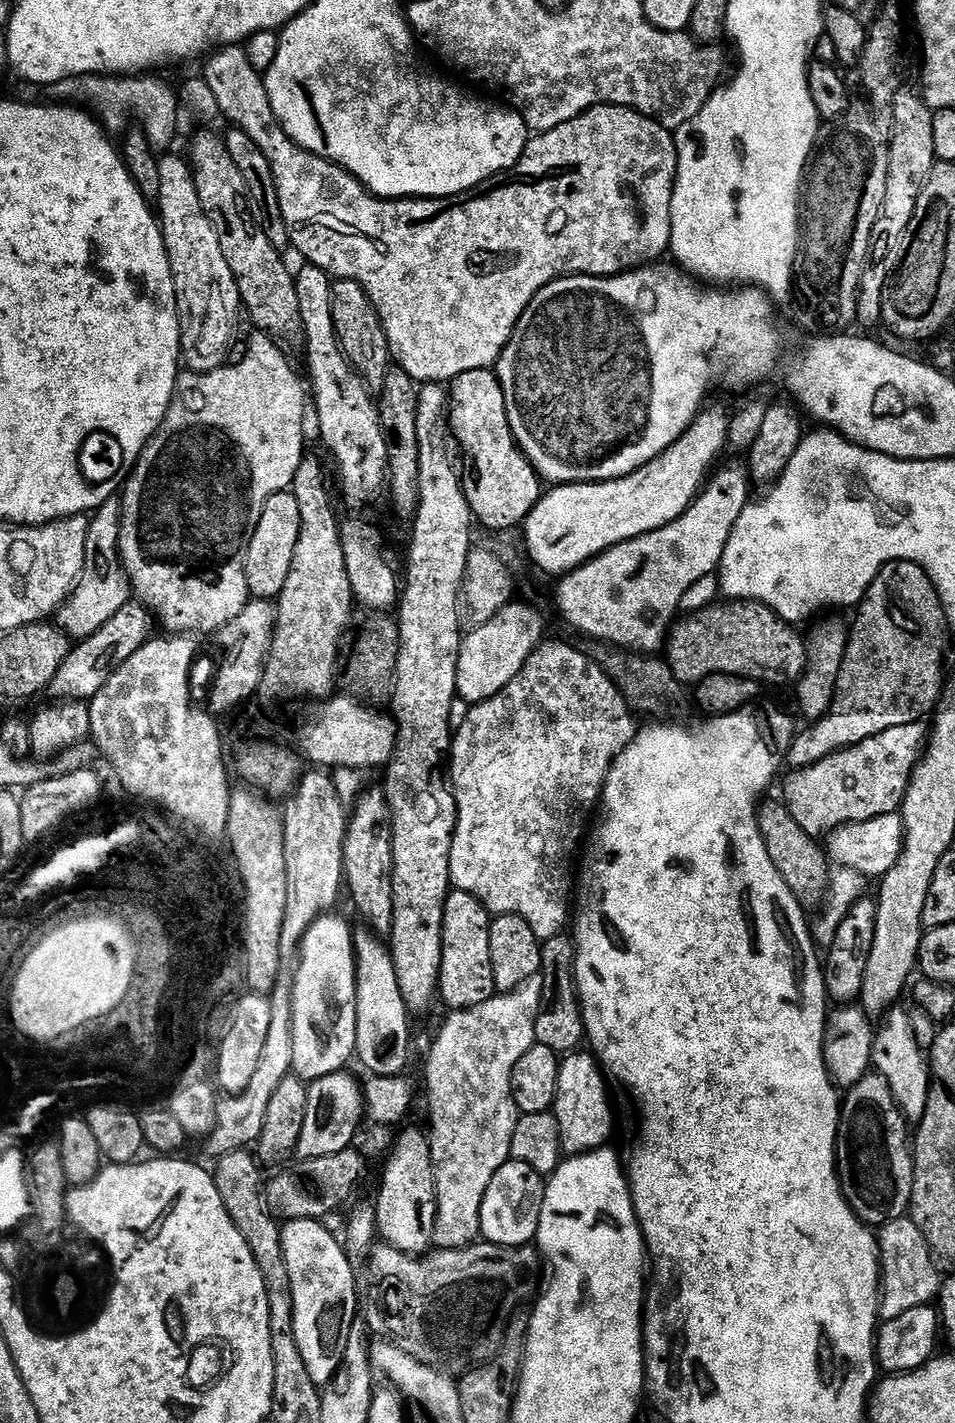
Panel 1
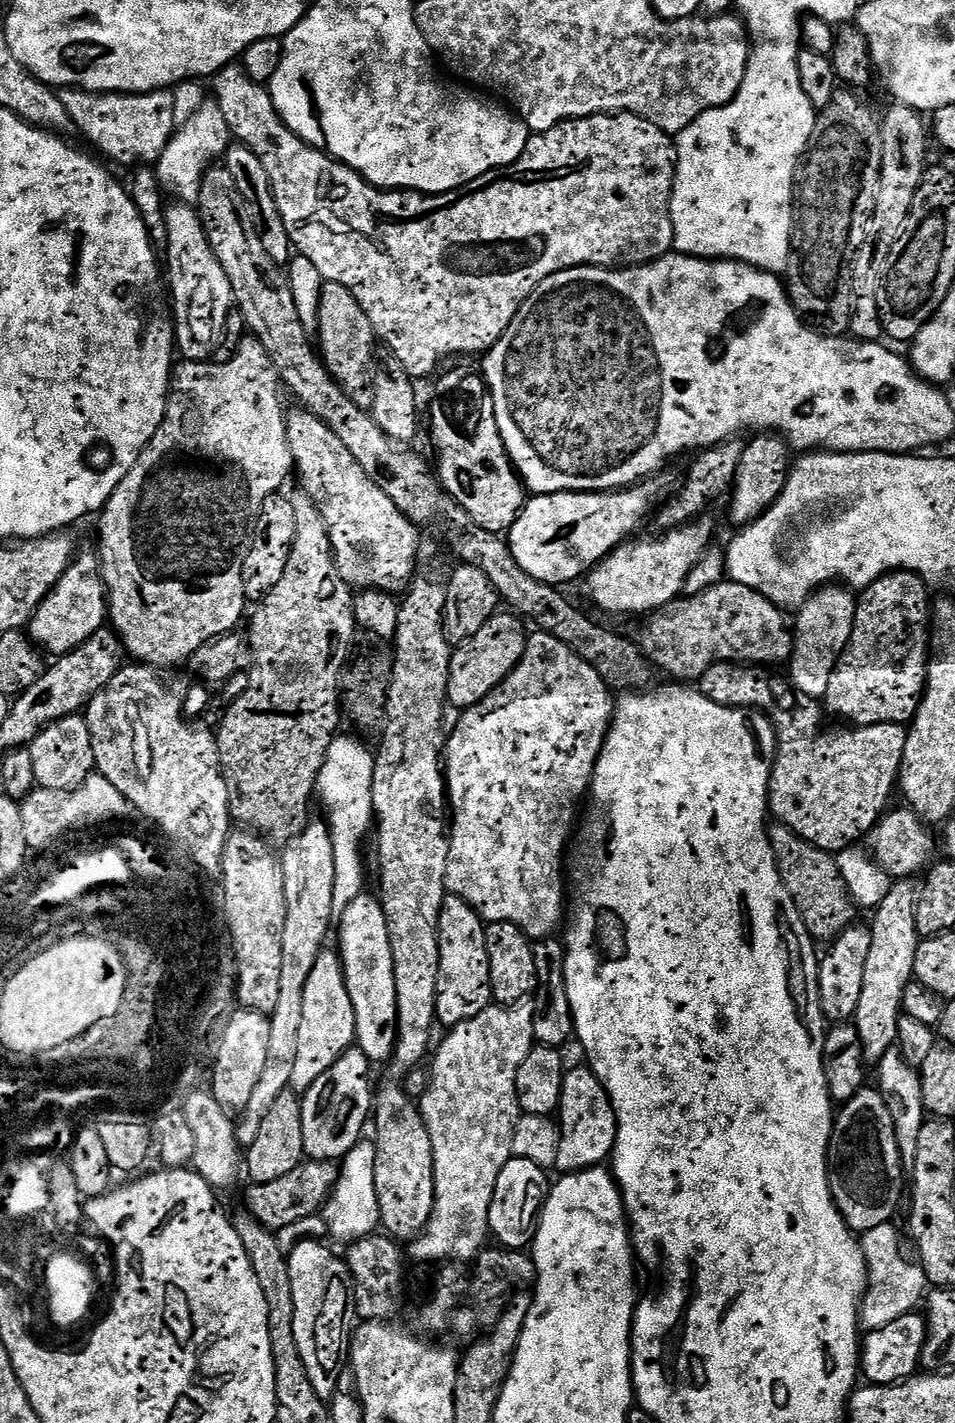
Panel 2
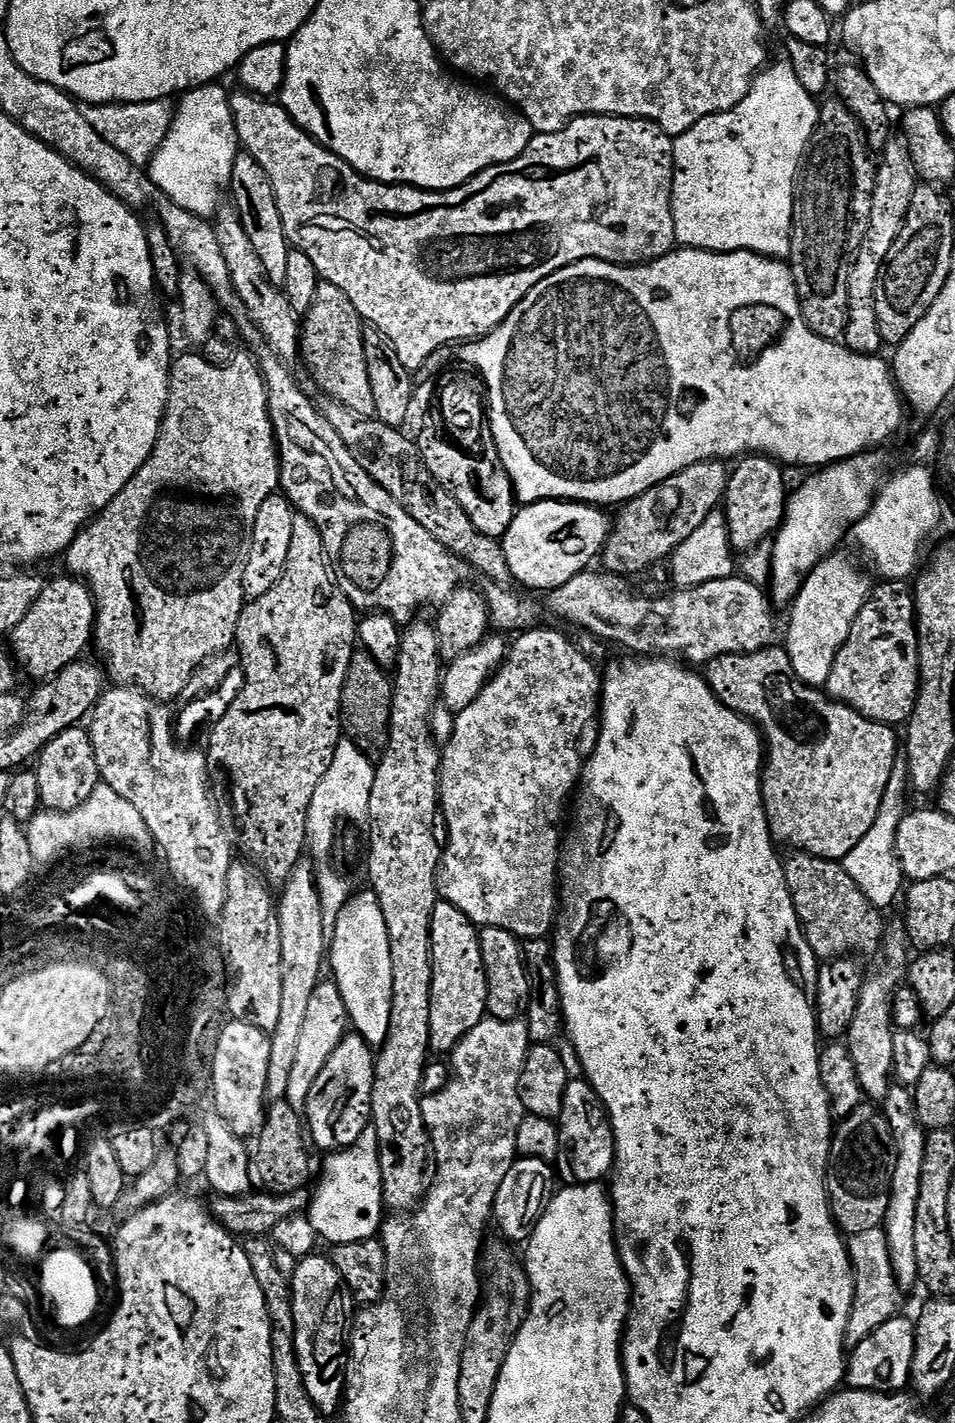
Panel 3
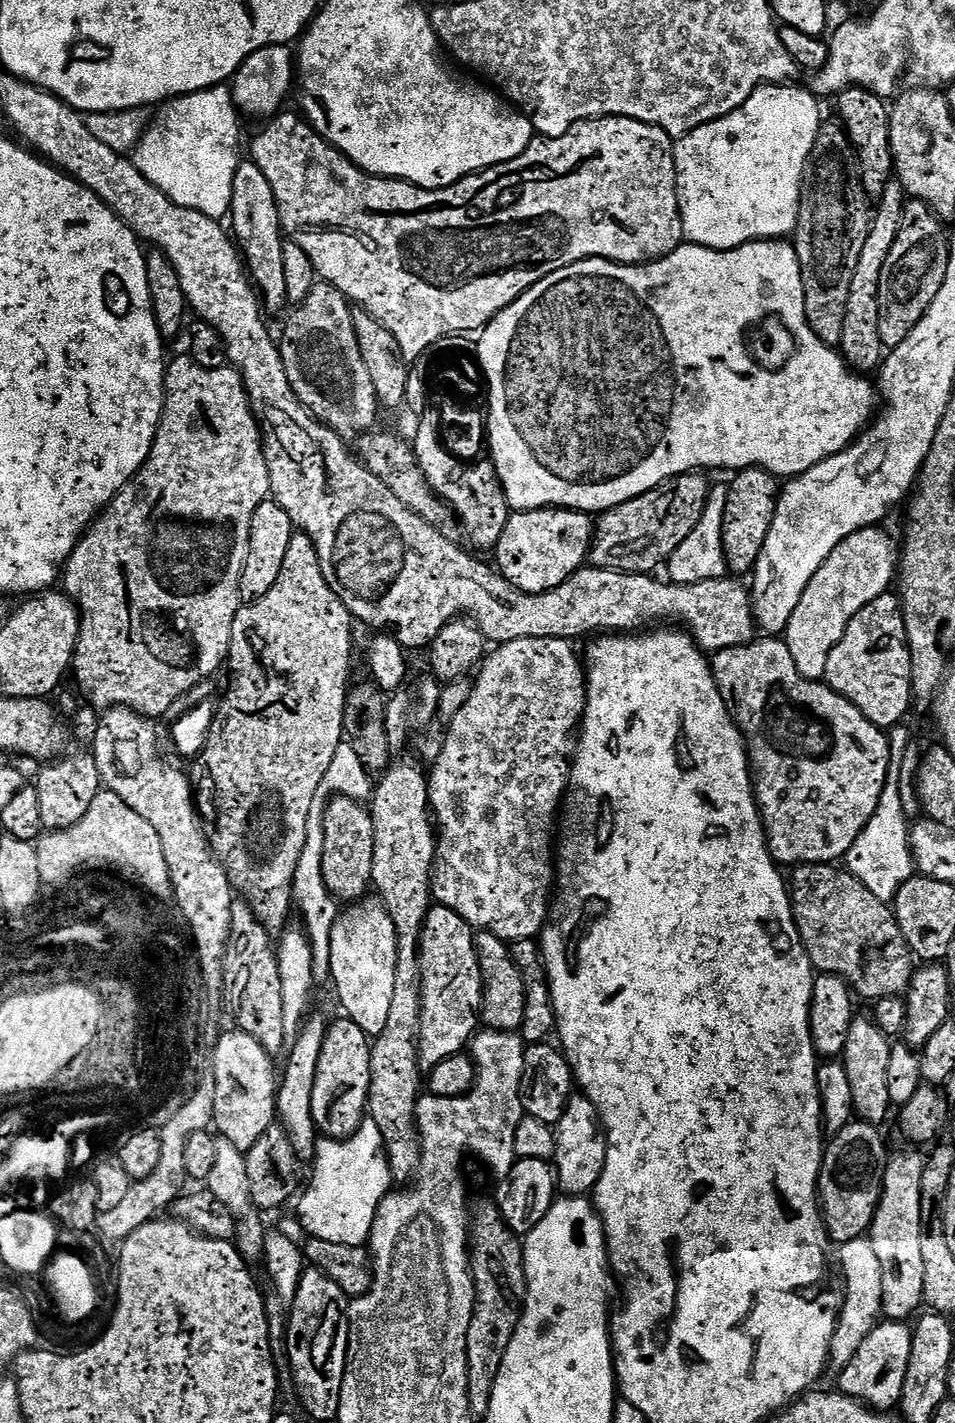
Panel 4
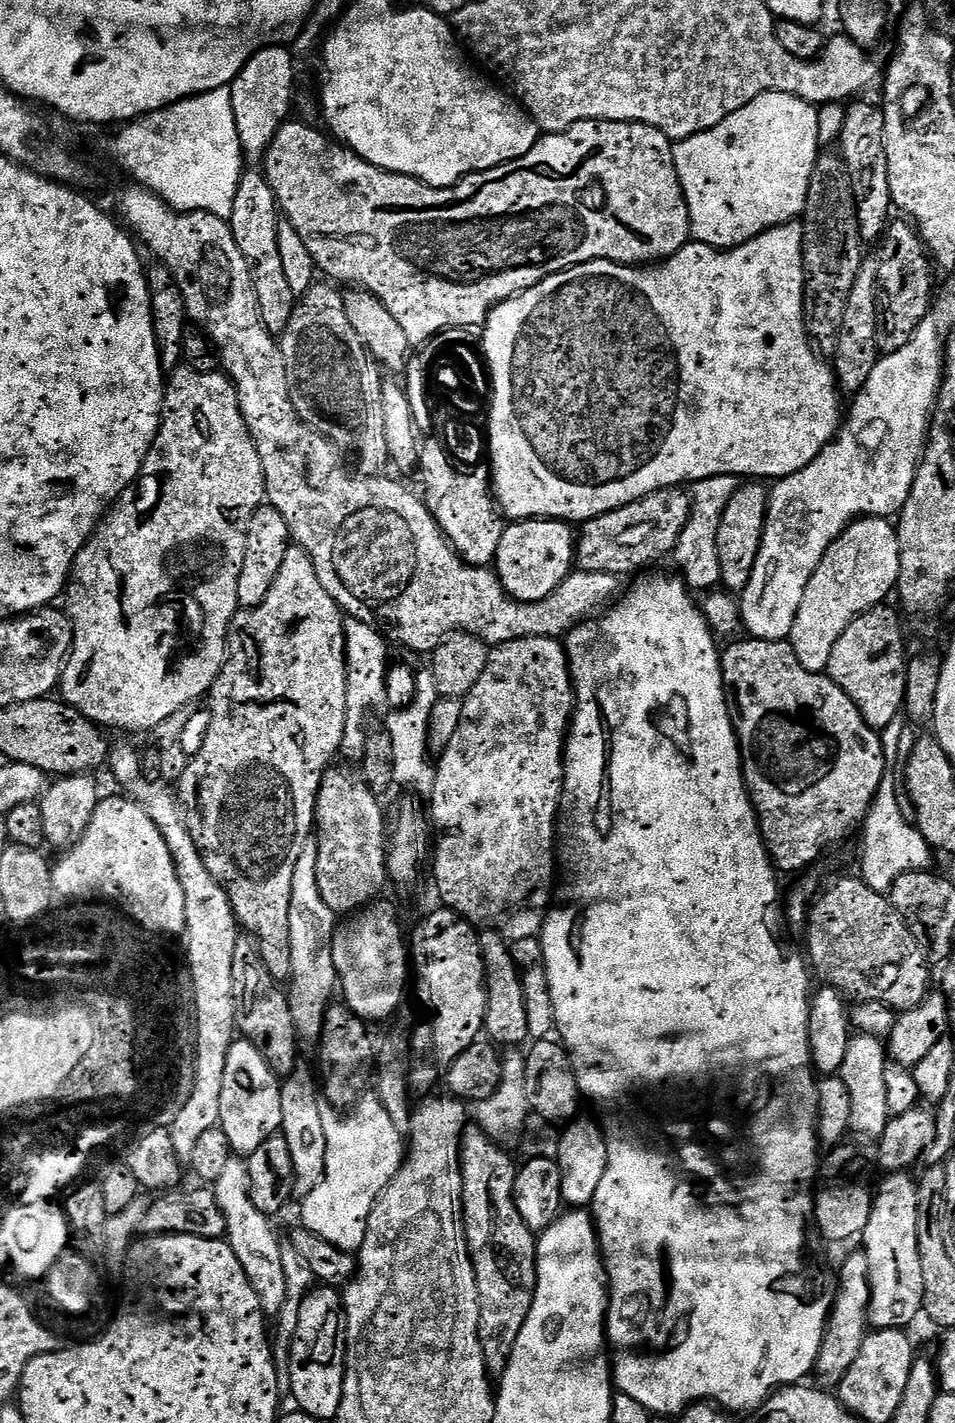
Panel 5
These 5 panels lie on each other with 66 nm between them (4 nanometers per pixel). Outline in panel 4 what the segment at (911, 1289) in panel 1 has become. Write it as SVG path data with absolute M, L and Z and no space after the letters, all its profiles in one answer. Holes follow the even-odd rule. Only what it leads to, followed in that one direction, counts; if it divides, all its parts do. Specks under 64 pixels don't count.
M868 1236L854 1238L854 1242L846 1242L839 1245L840 1264L844 1267L844 1305L838 1308L836 1318L836 1329L834 1338L830 1338L830 1350L828 1351L828 1362L833 1369L839 1370L850 1366L854 1354L858 1354L858 1349L862 1342L866 1342L870 1330L874 1330L876 1325L881 1323L884 1303L882 1302L882 1266L878 1262L878 1253L874 1250L874 1242Z

